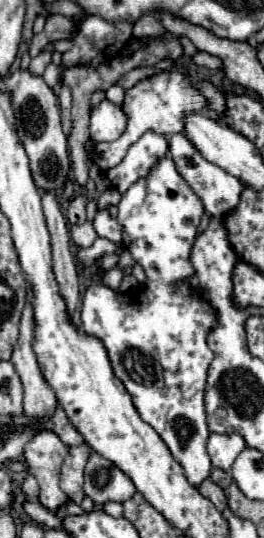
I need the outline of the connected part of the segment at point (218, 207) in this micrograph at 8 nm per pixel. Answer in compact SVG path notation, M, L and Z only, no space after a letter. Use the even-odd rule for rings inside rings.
M177 133L169 137L169 155L175 161L177 171L183 175L183 179L189 183L189 187L195 191L195 195L203 201L205 211L211 217L223 217L227 211L231 211L237 203L239 203L239 195L241 195L241 181L233 175L229 175L227 171L223 171L221 167L217 167L215 163L209 163L191 143L185 135Z

